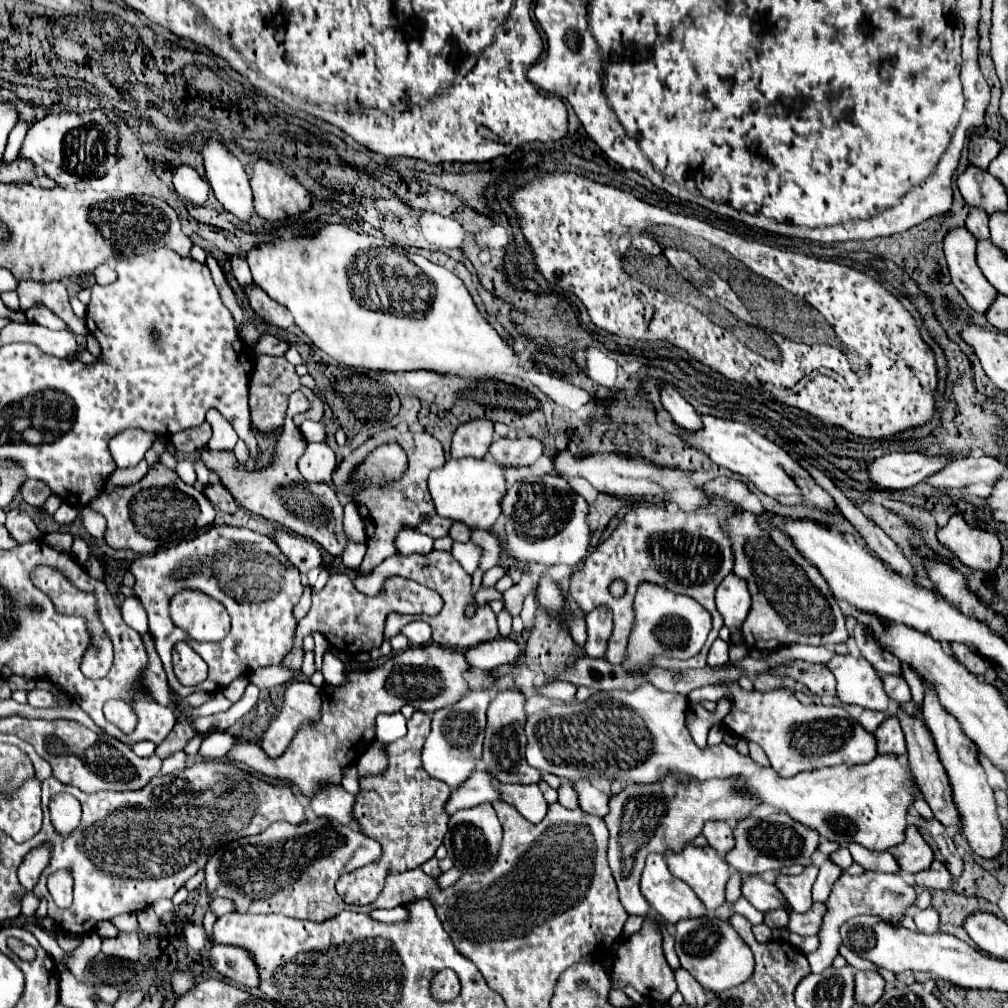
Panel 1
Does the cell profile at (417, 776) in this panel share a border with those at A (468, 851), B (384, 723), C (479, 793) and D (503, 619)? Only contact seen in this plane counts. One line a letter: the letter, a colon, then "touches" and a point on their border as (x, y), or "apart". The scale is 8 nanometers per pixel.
A: touches (446, 829)
B: touches (403, 736)
C: touches (446, 802)
D: apart

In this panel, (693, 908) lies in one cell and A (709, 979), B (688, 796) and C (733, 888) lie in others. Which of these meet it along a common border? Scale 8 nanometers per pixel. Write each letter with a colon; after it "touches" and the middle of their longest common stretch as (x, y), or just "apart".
A: touches (691, 918)
B: touches (640, 879)
C: apart

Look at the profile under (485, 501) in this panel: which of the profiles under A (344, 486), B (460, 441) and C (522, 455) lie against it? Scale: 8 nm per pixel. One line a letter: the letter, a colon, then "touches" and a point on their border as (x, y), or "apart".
A: touches (431, 496)
B: touches (468, 456)
C: touches (498, 463)

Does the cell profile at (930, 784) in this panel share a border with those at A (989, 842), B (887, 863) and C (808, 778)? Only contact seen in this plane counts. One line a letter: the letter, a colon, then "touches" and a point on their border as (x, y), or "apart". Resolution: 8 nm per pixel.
A: touches (946, 775)
B: apart
C: touches (908, 764)

